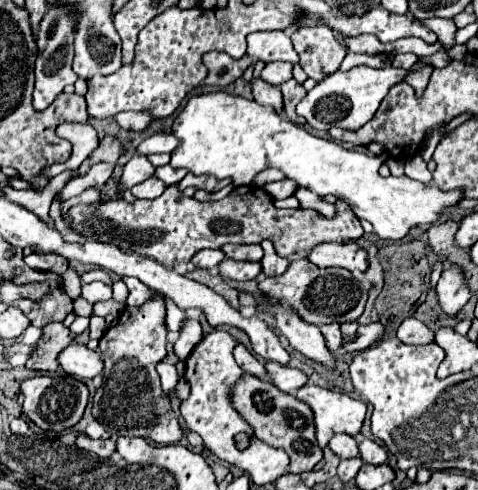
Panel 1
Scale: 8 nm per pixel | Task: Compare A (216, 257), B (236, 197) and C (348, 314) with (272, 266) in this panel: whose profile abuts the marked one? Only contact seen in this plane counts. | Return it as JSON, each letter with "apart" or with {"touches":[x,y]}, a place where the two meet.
{"A":"apart","B":{"touches":[274,248]},"C":{"touches":[277,275]}}

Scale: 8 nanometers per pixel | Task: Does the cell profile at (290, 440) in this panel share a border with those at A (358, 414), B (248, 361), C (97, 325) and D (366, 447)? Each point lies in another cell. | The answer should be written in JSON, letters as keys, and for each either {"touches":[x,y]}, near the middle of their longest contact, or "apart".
{"A":{"touches":[313,420]},"B":{"touches":[255,376]},"C":"apart","D":"apart"}

